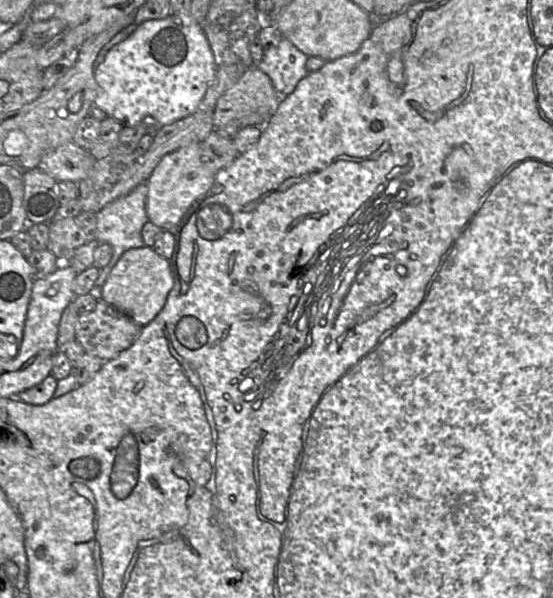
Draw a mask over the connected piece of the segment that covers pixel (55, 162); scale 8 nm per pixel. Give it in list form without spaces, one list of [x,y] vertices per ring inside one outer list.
[[[69,141],[47,153],[37,168],[53,177],[57,182],[78,183],[85,178],[96,162],[96,158],[73,141]]]

